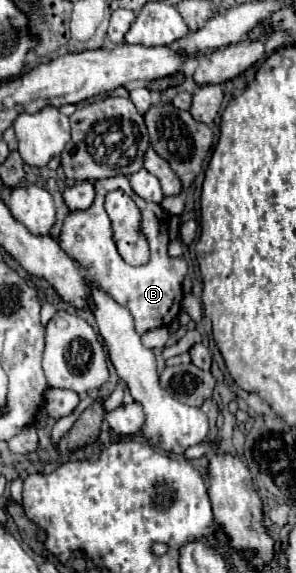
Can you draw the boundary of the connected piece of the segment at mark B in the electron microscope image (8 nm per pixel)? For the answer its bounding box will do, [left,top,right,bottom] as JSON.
[59,175,187,335]

